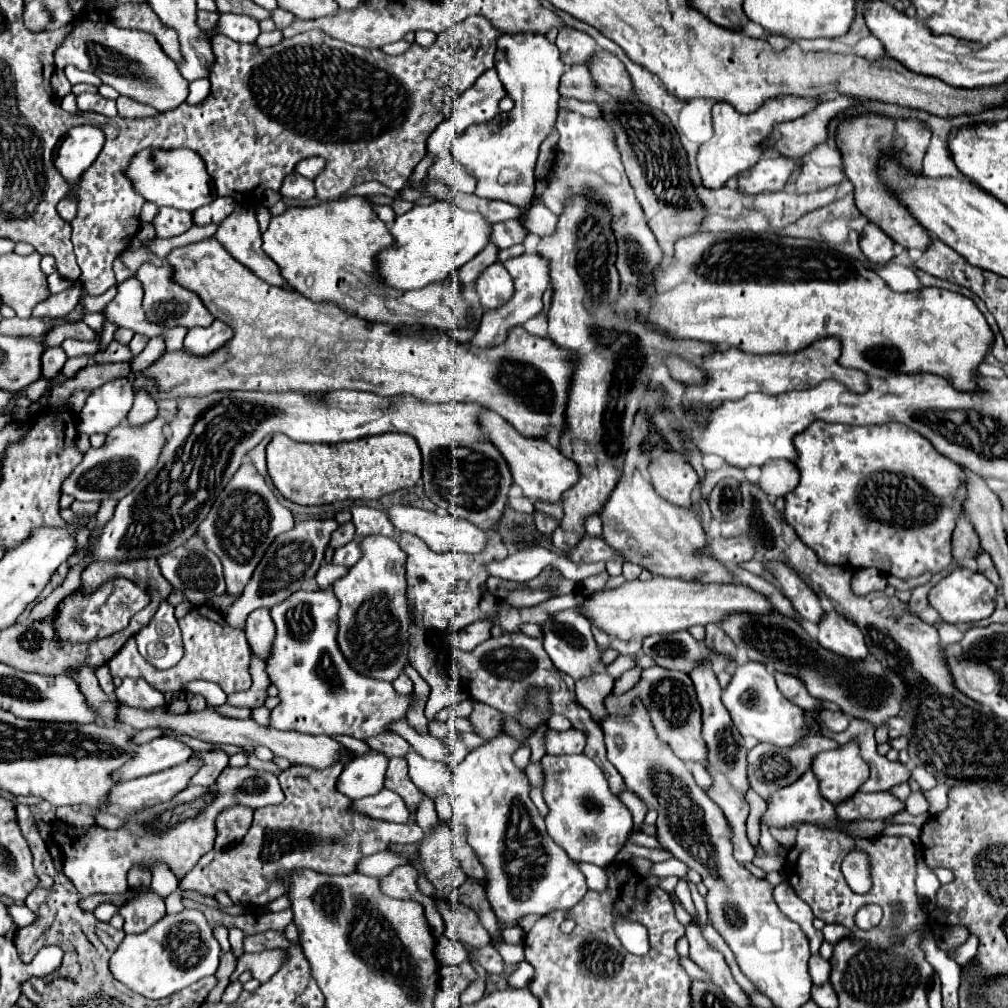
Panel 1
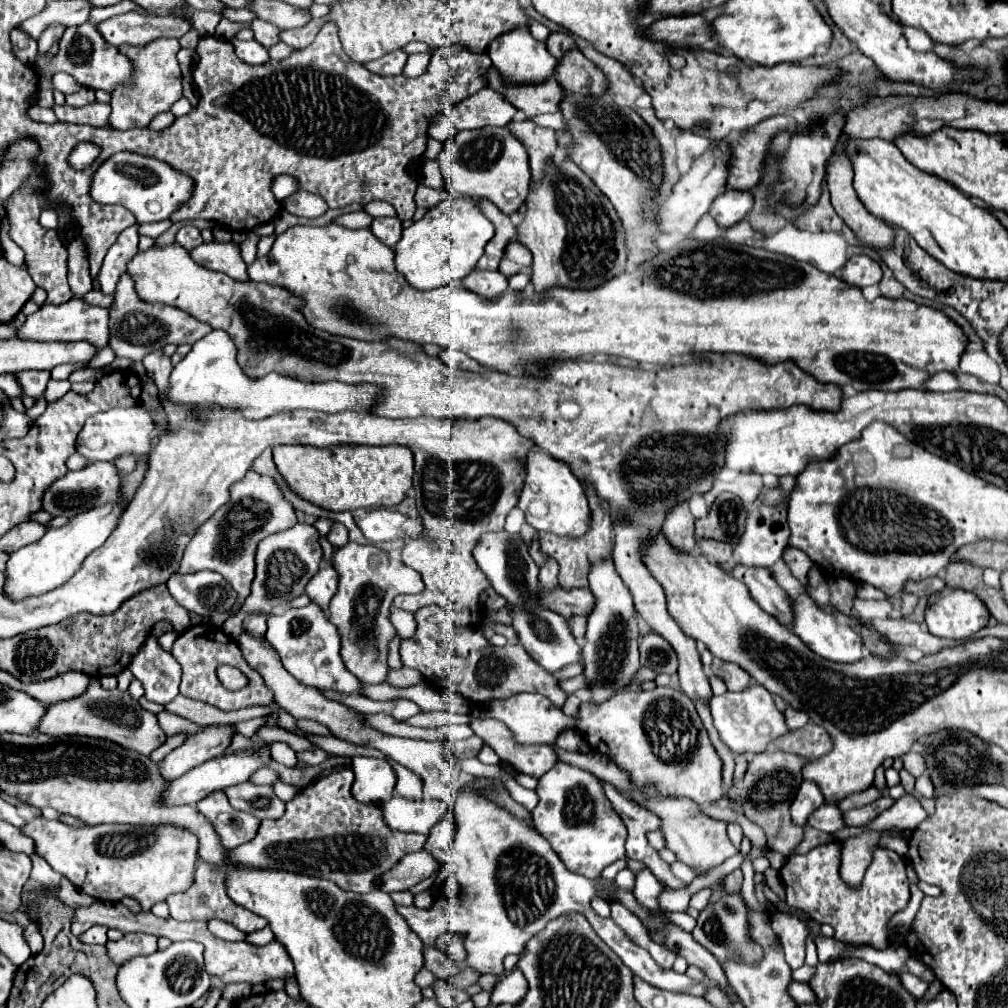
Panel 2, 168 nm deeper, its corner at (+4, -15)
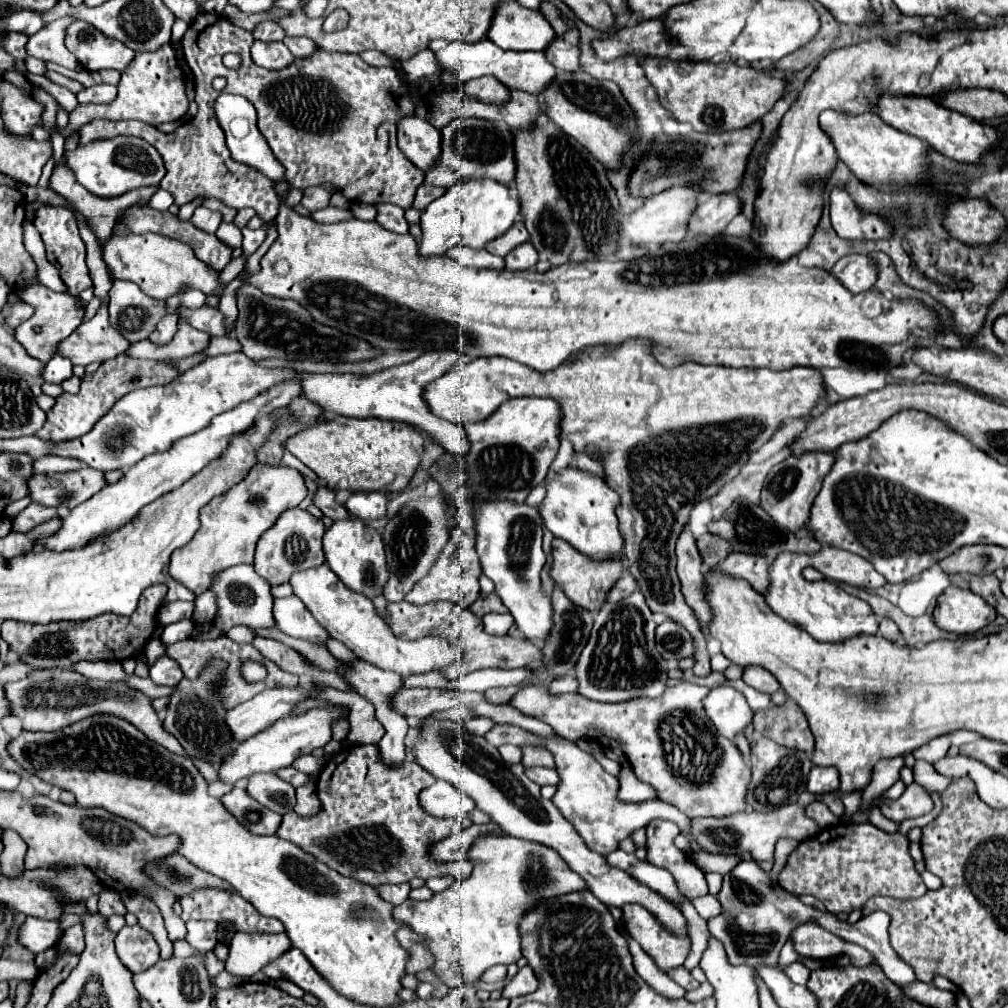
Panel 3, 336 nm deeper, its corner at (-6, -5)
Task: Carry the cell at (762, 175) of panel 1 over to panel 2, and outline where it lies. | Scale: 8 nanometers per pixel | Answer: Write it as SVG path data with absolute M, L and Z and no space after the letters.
M729 188L725 194L717 196L709 214L717 220L717 224L721 226L733 226L741 220L747 218L747 214L753 208L753 194L749 190L745 192L733 192L733 188Z

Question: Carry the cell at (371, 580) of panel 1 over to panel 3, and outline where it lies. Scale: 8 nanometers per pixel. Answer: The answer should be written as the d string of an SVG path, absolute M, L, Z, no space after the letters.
M347 518L333 522L323 536L323 552L329 568L355 592L365 594L367 598L381 594L387 582L387 568L385 568L385 554L383 554L383 540L379 532L359 518Z

